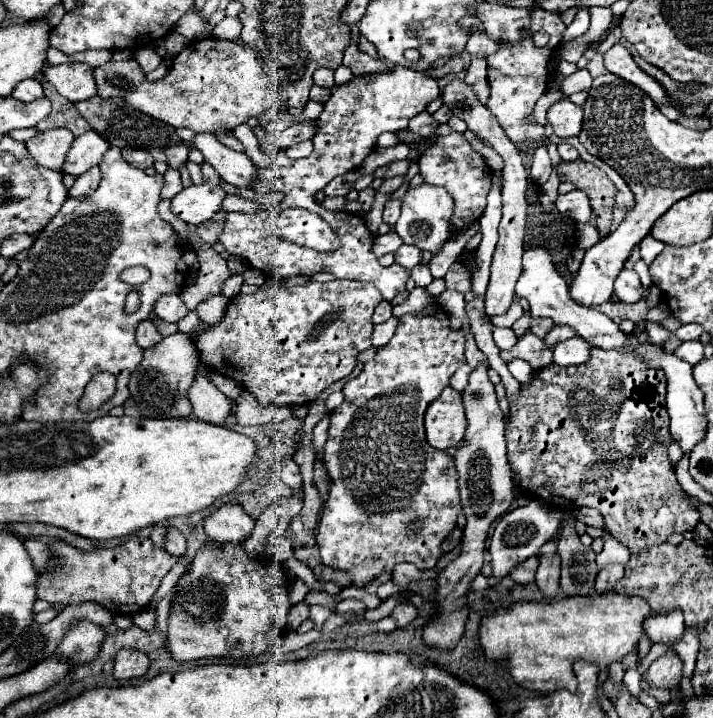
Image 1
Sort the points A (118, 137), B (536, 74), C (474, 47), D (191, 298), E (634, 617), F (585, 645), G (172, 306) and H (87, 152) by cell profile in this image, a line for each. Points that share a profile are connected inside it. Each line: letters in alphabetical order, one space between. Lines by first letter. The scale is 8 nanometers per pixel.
A
B
C
D
E F
G
H

